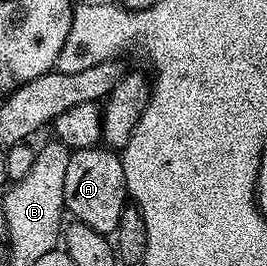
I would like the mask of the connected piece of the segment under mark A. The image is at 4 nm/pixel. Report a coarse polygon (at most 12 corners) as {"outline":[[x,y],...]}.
{"outline":[[96,145],[71,151],[63,206],[114,236],[128,203],[123,160]]}

